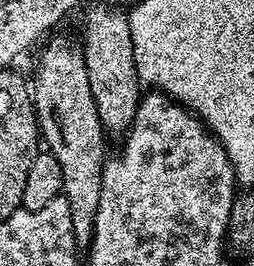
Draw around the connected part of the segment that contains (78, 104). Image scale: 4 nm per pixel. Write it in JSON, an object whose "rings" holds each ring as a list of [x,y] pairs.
{"rings":[[[53,35],[43,45],[45,48],[41,50],[40,57],[36,60],[36,73],[30,76],[32,105],[36,109],[39,135],[47,151],[52,152],[54,158],[58,158],[58,166],[62,166],[62,186],[64,187],[62,194],[70,206],[70,226],[74,226],[74,242],[77,249],[87,250],[92,245],[94,218],[98,214],[98,198],[102,198],[106,133],[98,118],[98,106],[94,106],[94,94],[90,94],[90,78],[86,74],[86,62],[81,45],[77,41],[75,44],[74,41],[67,40],[64,36],[55,36]]]}

